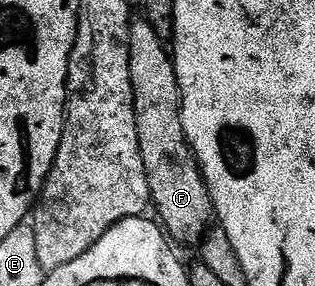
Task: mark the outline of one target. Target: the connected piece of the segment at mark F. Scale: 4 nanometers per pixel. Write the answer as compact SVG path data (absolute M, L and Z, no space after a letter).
M143 18L133 19L130 30L130 82L136 107L138 146L142 150L142 162L146 166L146 178L150 182L152 204L154 212L155 208L157 212L155 215L165 233L173 241L181 240L184 244L192 244L195 240L203 241L214 220L212 195L208 193L204 175L200 172L200 164L196 161L194 150L188 145L188 139L182 126L180 87L176 77L174 57L162 42L162 38L158 38L158 34L154 34L154 26L150 26L150 22Z

